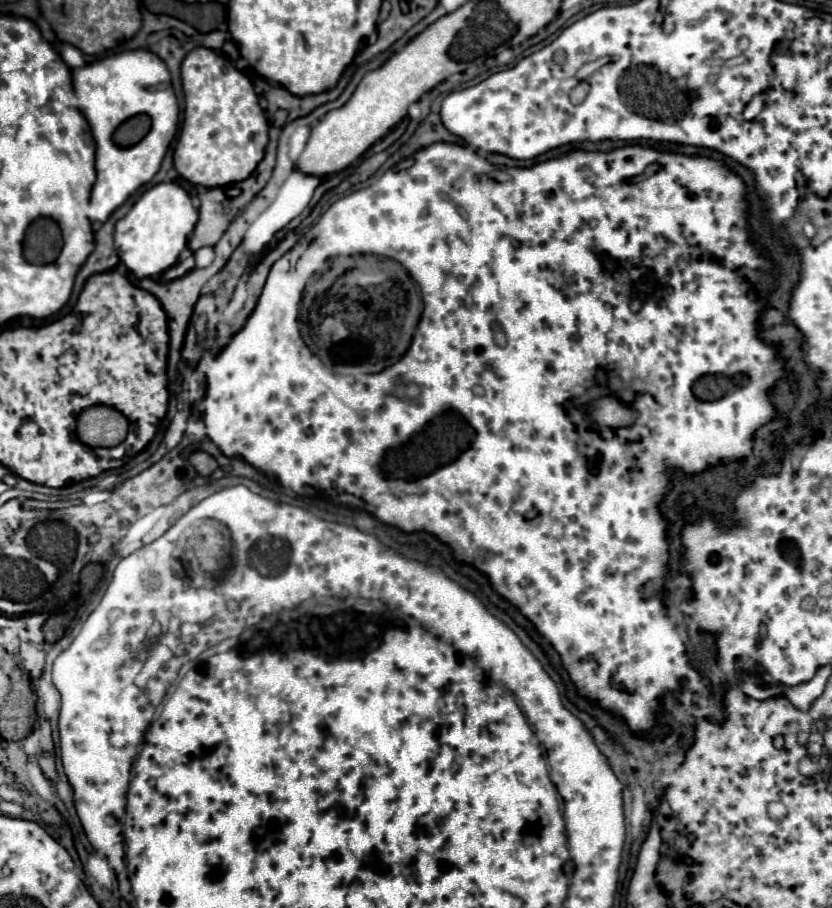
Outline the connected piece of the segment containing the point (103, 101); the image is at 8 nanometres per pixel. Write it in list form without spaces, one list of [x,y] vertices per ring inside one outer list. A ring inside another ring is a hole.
[[[148,49],[122,51],[86,67],[72,69],[72,81],[78,109],[90,123],[96,141],[98,179],[92,187],[88,217],[90,221],[104,223],[116,207],[120,207],[136,189],[140,189],[158,173],[170,141],[178,134],[178,101],[170,85],[170,73],[164,61]],[[138,113],[148,115],[152,121],[148,135],[132,147],[118,147],[112,141],[114,131],[118,125]]]

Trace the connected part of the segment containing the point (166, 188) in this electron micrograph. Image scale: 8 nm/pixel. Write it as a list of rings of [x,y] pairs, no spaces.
[[[158,183],[136,201],[126,217],[116,223],[116,253],[138,279],[158,275],[176,263],[180,251],[188,243],[196,221],[198,211],[192,207],[188,193],[176,183]]]

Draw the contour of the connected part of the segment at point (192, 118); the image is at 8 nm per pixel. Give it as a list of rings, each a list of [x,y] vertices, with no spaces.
[[[196,47],[182,61],[182,87],[184,87],[184,123],[174,149],[174,167],[190,183],[202,187],[226,187],[244,181],[252,175],[264,157],[268,143],[268,121],[252,89],[252,83],[242,75],[224,55],[206,47]]]

